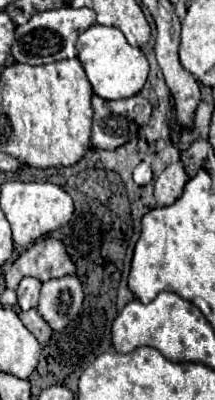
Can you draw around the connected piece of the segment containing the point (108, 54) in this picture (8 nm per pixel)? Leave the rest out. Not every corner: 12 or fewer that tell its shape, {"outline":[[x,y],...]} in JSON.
{"outline":[[93,24],[77,58],[105,100],[135,96],[149,72],[139,46]]}

